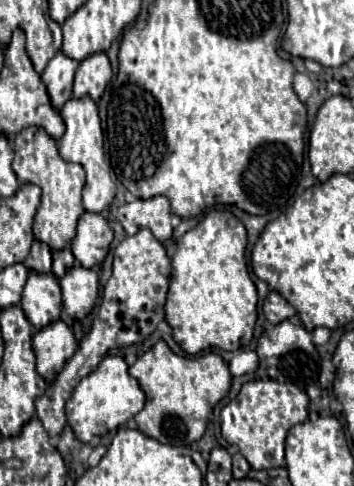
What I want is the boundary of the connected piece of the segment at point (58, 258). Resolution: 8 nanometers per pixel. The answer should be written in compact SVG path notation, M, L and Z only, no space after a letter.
M68 246L62 248L62 250L56 250L52 258L54 258L54 262L52 262L52 272L54 272L58 278L62 278L64 272L66 272L68 268L72 268L72 264L74 264L74 254L72 254L72 250L70 250Z

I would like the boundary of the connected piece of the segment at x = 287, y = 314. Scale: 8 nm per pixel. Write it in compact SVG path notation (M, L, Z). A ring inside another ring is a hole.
M270 292L266 296L262 310L264 310L266 320L272 324L280 324L280 322L284 322L296 314L296 310L278 292Z

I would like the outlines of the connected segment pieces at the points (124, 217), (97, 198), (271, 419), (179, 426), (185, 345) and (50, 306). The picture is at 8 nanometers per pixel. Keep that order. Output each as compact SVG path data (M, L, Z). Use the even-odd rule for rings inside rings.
M154 196L148 200L134 200L130 204L124 204L118 208L116 218L130 236L142 228L150 228L160 242L166 242L172 236L170 202L164 196Z
M82 96L80 100L70 98L64 106L62 106L62 118L66 122L66 132L58 142L58 150L60 156L66 162L78 162L84 166L86 170L86 186L84 186L84 208L88 212L102 212L106 206L112 204L114 194L116 194L116 186L110 178L110 168L104 162L104 134L102 134L102 126L100 126L100 116L98 116L98 106L92 100L92 96Z
M252 380L248 384L244 384L240 394L222 408L220 414L221 433L230 444L238 446L238 450L242 452L242 456L248 460L248 464L254 470L270 470L270 468L284 466L286 434L294 424L300 424L306 418L308 418L308 396L304 390L300 390L294 384L280 384L276 380Z
M162 340L144 352L128 372L138 380L146 394L144 408L134 416L138 430L162 444L172 446L190 446L204 436L208 416L212 408L228 394L232 380L228 364L218 354L208 352L202 356L182 358Z
M210 210L196 228L188 230L176 242L176 254L172 258L170 290L166 300L166 322L172 328L172 336L176 344L184 352L200 354L208 348L238 352L252 342L258 292L254 282L250 280L246 260L244 260L244 250L246 250L246 228L232 212L226 212L226 210L224 212Z
M30 272L22 292L20 306L34 328L42 328L58 320L62 312L60 280L52 272L48 274Z

